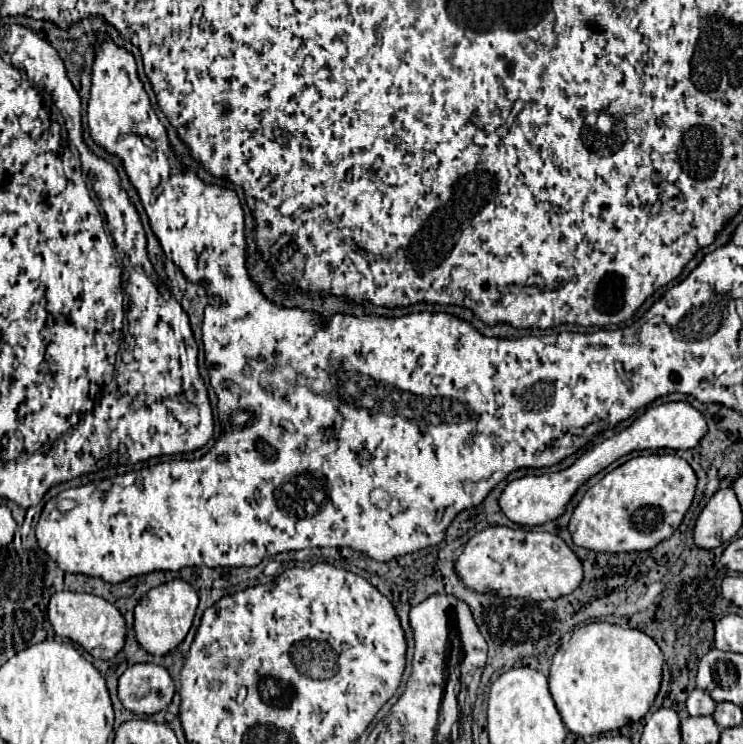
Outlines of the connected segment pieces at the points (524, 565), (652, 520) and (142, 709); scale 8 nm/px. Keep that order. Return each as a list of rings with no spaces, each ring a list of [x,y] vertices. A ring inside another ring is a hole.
[[[502,525],[478,531],[464,545],[464,551],[454,561],[454,569],[462,583],[476,593],[484,593],[486,587],[500,597],[522,597],[534,601],[568,595],[582,579],[578,557],[558,535],[532,529],[510,529]]]
[[[640,455],[590,487],[570,519],[576,547],[602,553],[646,551],[668,539],[682,523],[696,489],[692,467],[678,455]]]
[[[138,663],[128,667],[118,679],[118,697],[128,711],[152,715],[170,705],[174,681],[164,667]]]

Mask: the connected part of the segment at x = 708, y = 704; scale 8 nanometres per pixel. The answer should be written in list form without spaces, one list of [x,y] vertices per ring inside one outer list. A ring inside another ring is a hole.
[[[694,689],[686,699],[686,709],[690,715],[712,715],[714,707],[716,707],[714,699],[700,689]]]

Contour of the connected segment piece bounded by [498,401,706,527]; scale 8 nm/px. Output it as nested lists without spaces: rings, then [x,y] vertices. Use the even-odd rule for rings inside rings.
[[[678,401],[678,403],[662,403],[658,407],[650,407],[644,415],[640,415],[630,427],[616,433],[614,437],[602,441],[592,451],[586,451],[572,467],[558,471],[558,473],[544,473],[544,475],[528,475],[522,479],[514,479],[506,485],[502,491],[498,505],[504,511],[504,515],[524,527],[538,527],[548,521],[558,519],[566,505],[570,503],[572,495],[596,473],[606,469],[610,463],[620,459],[622,455],[628,455],[632,451],[646,451],[646,449],[692,449],[696,443],[704,437],[706,431],[706,419],[696,411],[692,405]]]

